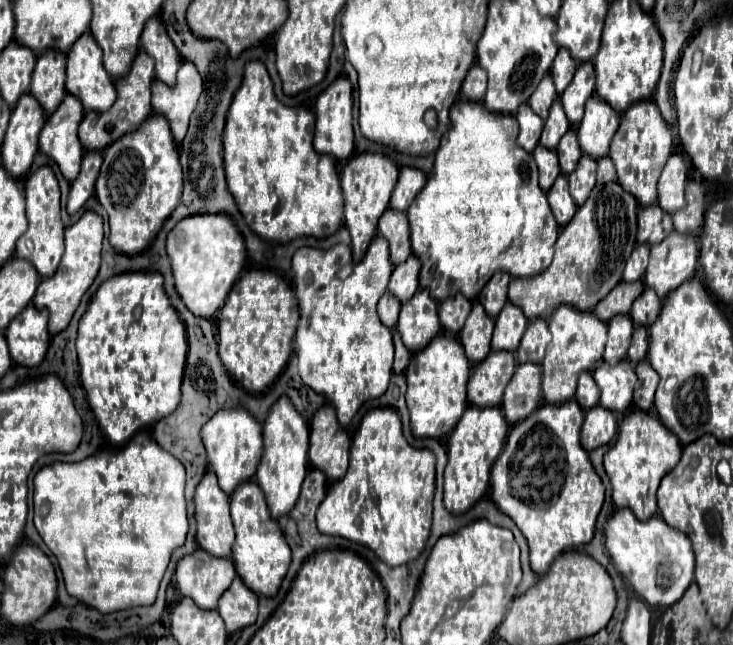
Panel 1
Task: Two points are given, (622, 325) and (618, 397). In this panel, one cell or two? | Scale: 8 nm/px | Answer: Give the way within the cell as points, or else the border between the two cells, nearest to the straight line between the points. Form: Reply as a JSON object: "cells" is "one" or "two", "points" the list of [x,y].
{"cells":"two","points":[[603,359],[605,360],[605,363],[614,365],[617,364],[620,360],[623,360],[625,357],[627,357]]}

